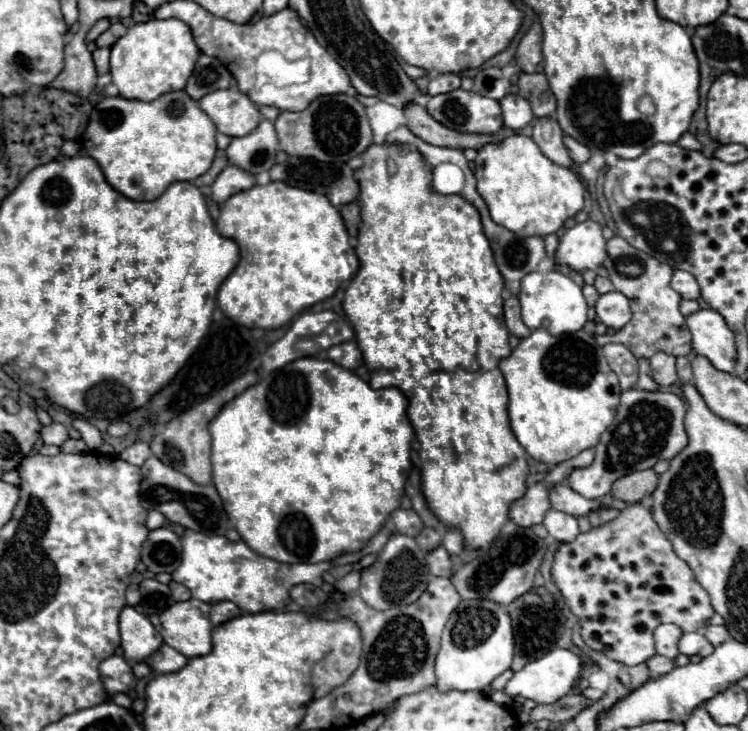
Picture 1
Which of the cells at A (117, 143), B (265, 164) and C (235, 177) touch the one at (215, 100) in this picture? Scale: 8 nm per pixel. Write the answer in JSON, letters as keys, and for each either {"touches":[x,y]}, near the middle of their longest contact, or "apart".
{"A":{"touches":[207,115]},"B":{"touches":[250,131]},"C":"apart"}

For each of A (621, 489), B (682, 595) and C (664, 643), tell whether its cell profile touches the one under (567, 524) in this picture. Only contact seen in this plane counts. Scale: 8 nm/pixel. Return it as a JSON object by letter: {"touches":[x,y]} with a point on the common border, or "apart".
{"A":"apart","B":{"touches":[570,541]},"C":"apart"}

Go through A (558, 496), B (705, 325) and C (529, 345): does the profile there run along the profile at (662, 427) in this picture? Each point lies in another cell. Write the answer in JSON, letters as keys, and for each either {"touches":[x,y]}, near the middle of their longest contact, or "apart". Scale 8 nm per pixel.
{"A":{"touches":[579,493]},"B":"apart","C":{"touches":[611,420]}}

